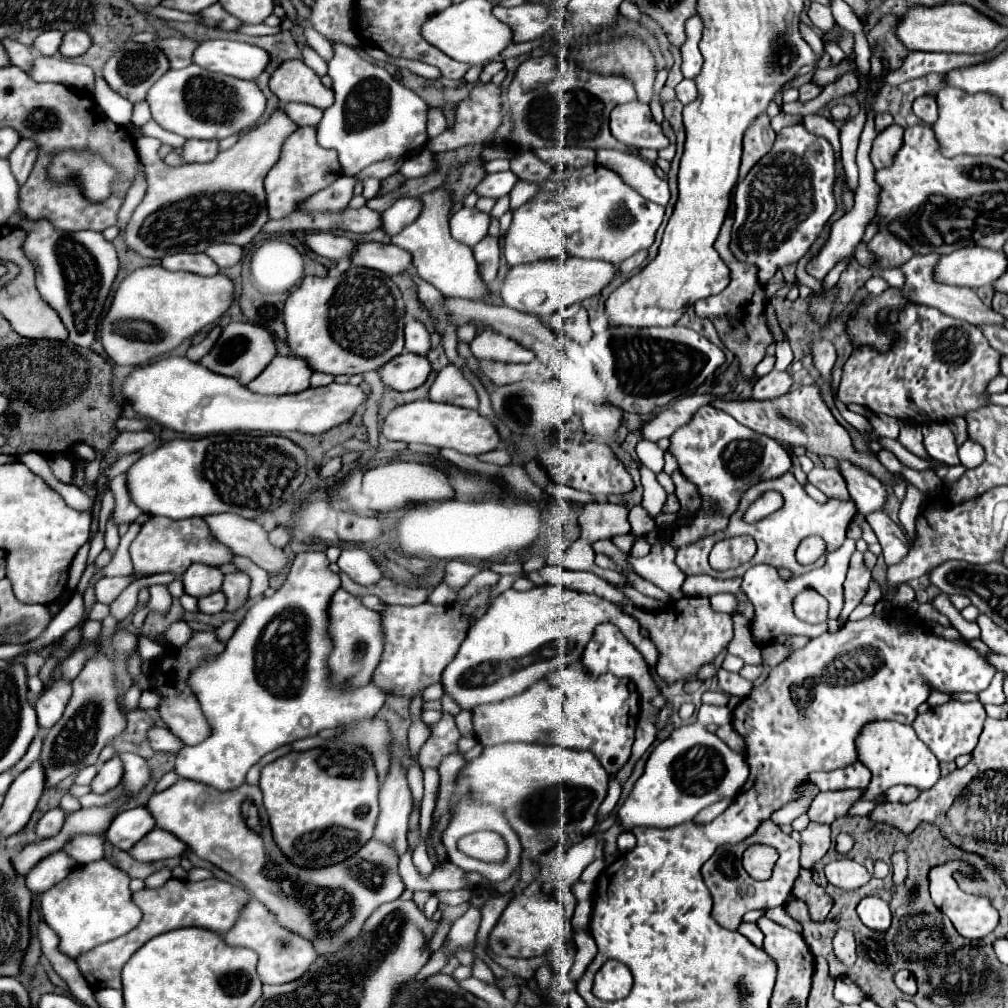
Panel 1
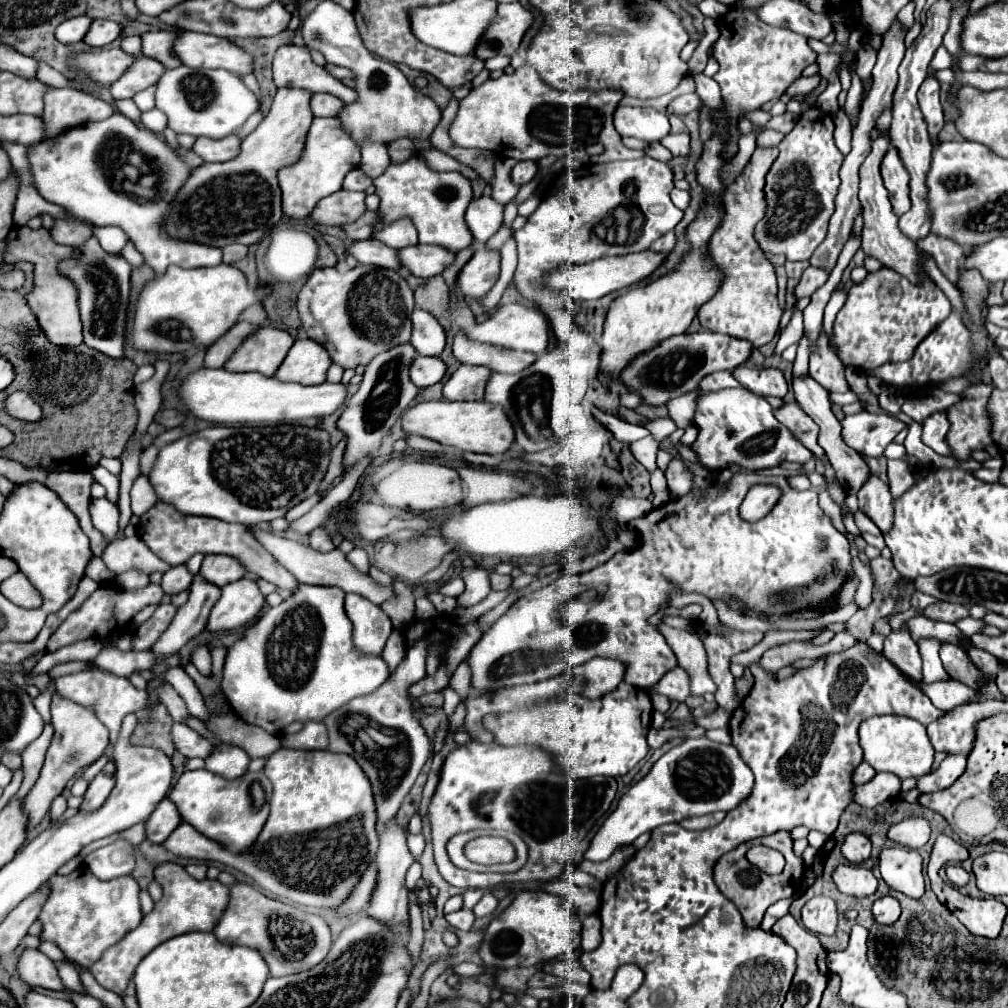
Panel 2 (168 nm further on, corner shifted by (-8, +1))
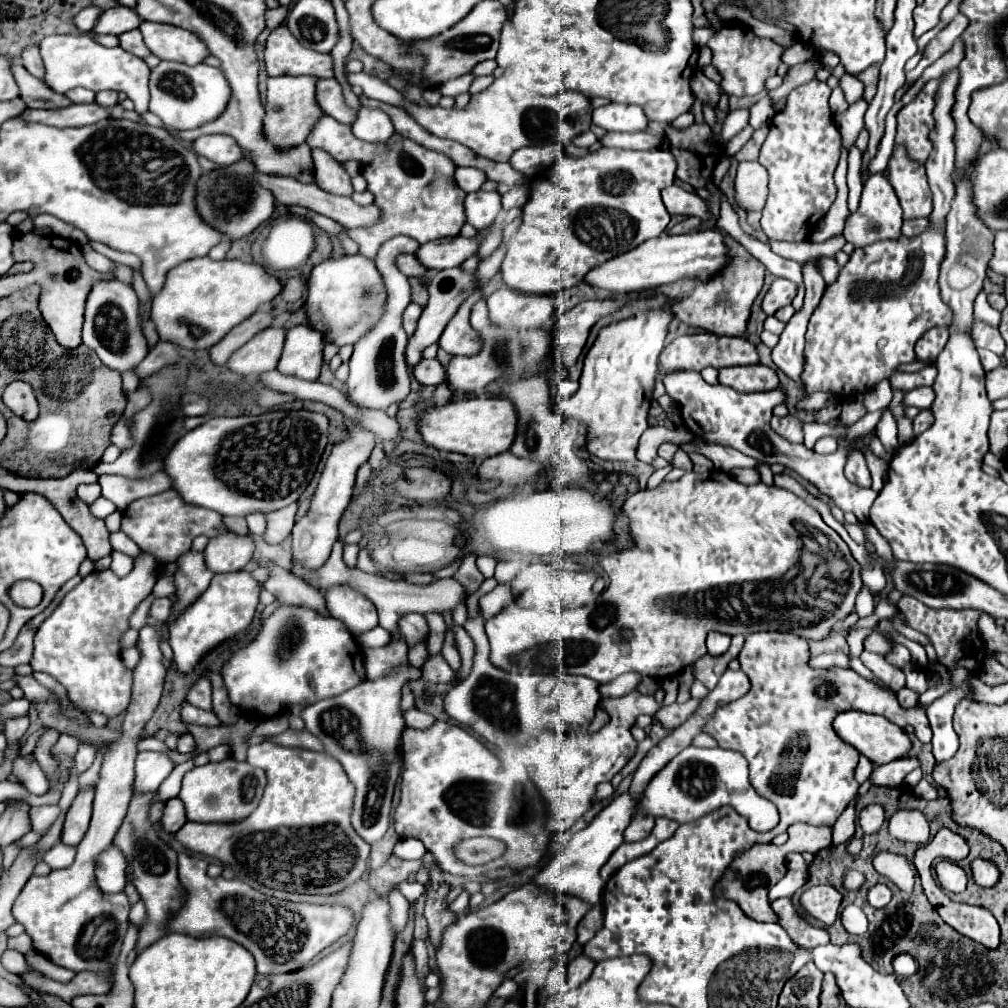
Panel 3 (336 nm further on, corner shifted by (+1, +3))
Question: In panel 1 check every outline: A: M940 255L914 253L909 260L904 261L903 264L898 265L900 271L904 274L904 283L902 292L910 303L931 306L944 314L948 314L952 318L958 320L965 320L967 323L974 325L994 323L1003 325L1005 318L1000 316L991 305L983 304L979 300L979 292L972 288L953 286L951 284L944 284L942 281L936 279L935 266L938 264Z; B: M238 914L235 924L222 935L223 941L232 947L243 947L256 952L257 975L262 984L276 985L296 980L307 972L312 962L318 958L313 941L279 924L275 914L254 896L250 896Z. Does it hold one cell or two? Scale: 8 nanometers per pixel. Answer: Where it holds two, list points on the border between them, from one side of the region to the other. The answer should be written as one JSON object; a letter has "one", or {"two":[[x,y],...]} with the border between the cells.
{"A":"one","B":"one"}

